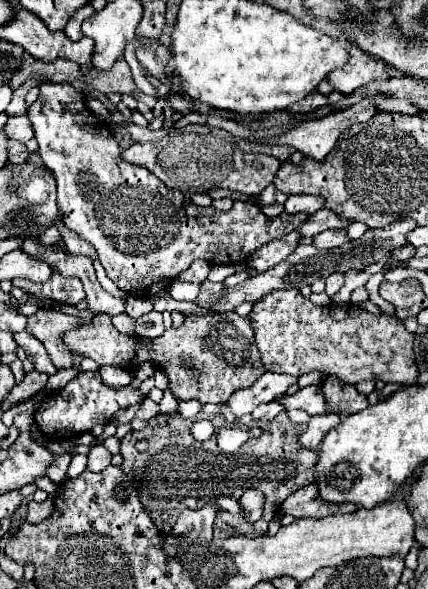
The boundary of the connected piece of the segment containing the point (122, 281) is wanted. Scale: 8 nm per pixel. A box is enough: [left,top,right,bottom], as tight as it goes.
[28,84,310,298]

